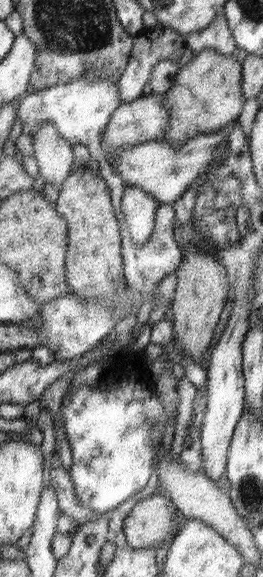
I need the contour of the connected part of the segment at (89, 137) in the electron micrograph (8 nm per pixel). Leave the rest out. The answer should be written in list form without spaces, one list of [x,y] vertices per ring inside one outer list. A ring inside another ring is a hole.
[[[99,77],[92,83],[89,83],[89,79],[79,79],[66,85],[60,84],[59,86],[49,87],[46,90],[27,94],[19,103],[17,119],[23,124],[22,132],[31,138],[37,127],[42,127],[49,121],[49,123],[57,125],[59,132],[72,145],[81,143],[88,147],[90,157],[98,162],[99,174],[110,189],[112,209],[114,209],[114,215],[116,215],[116,219],[120,223],[120,233],[122,233],[122,223],[125,220],[120,209],[120,202],[124,181],[118,171],[112,169],[112,166],[106,159],[105,147],[101,145],[105,127],[108,125],[112,114],[123,103],[122,98],[120,98],[120,87],[118,87],[117,83],[118,81],[107,79],[107,77]]]

